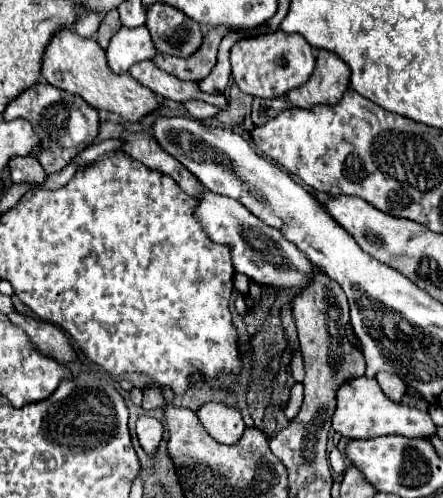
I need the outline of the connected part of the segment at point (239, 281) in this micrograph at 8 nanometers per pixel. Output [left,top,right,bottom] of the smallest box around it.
[234,273,254,309]

